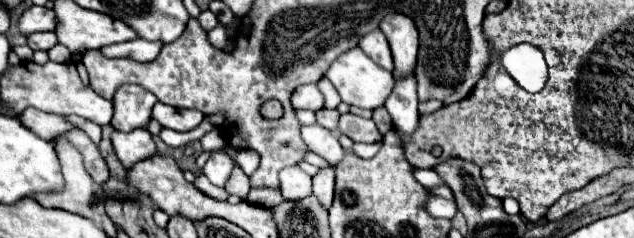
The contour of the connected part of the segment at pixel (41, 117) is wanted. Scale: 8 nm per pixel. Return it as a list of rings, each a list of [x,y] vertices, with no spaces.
[[[26,108],[24,114],[20,116],[20,122],[44,140],[52,140],[58,134],[64,134],[64,132],[70,132],[72,128],[76,128],[64,116],[50,114],[50,112],[40,112],[36,108]]]

